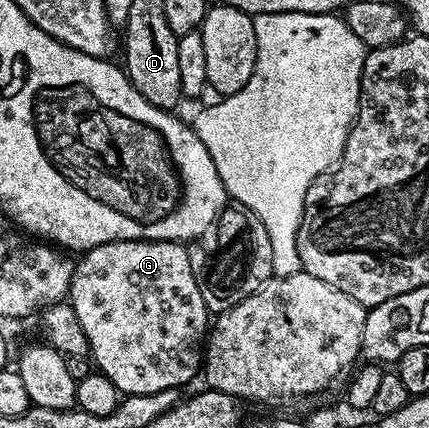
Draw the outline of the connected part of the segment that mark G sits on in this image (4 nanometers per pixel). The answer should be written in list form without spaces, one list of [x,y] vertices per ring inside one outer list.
[[[116,240],[107,242],[103,246],[90,248],[74,263],[67,303],[74,308],[75,315],[79,318],[79,323],[89,343],[88,355],[96,371],[111,378],[111,382],[115,382],[115,386],[122,394],[127,396],[159,394],[159,390],[184,389],[188,380],[193,380],[196,376],[198,379],[203,368],[203,345],[206,343],[207,329],[211,324],[211,313],[203,302],[203,294],[199,294],[199,282],[195,282],[195,273],[191,271],[189,249],[184,243],[175,240]]]

